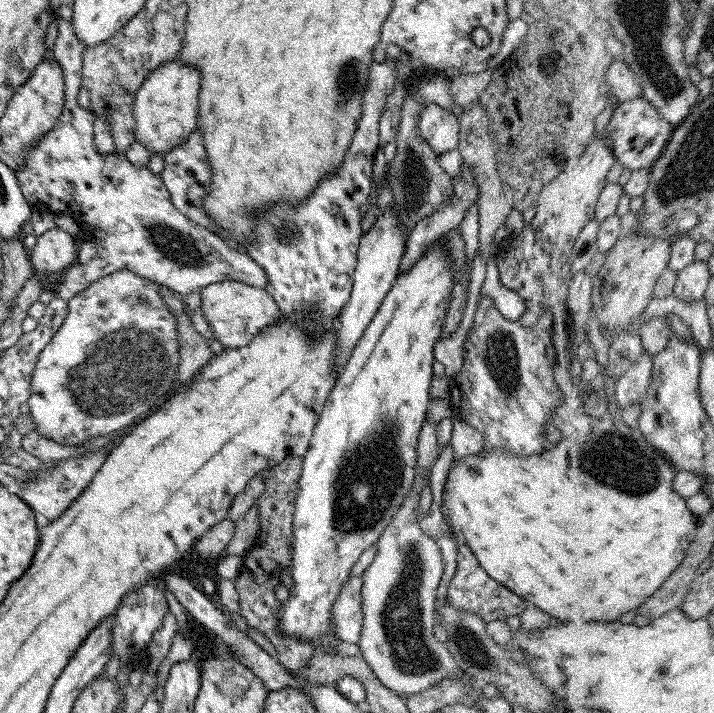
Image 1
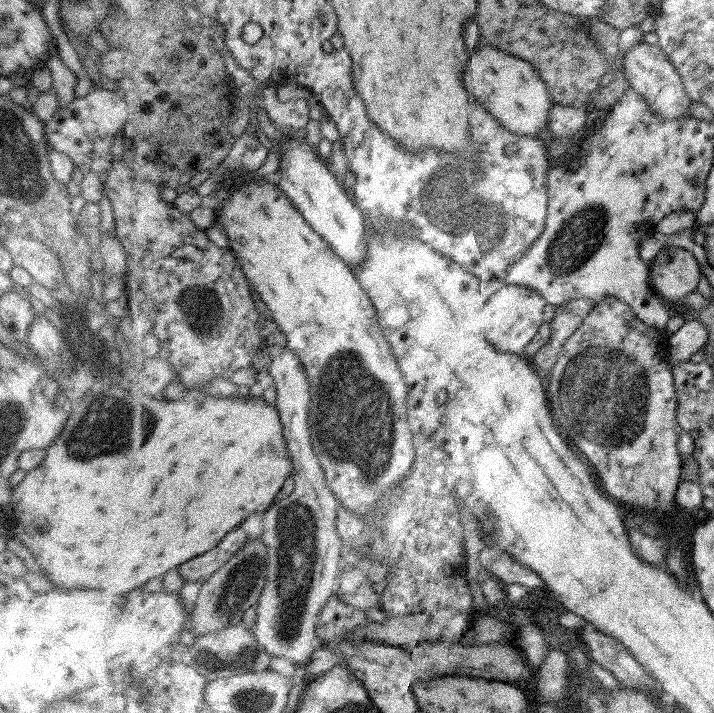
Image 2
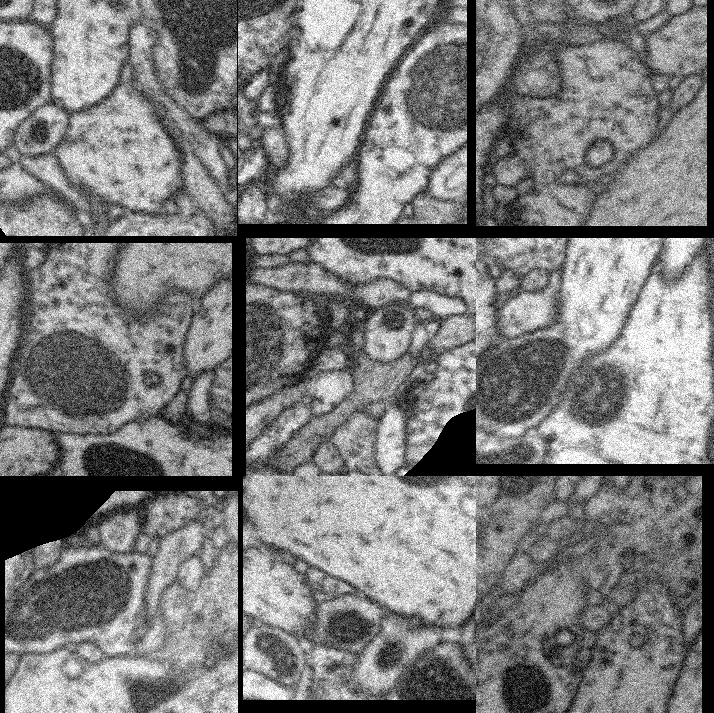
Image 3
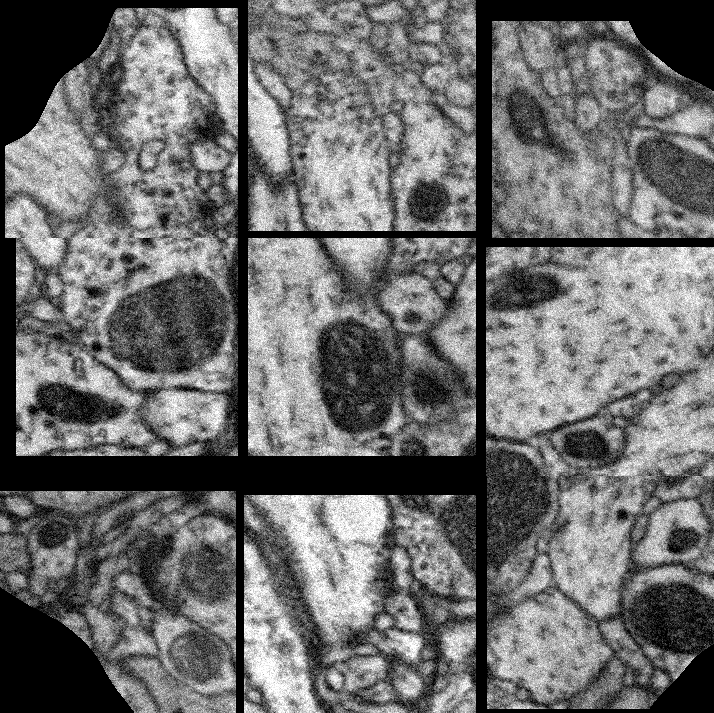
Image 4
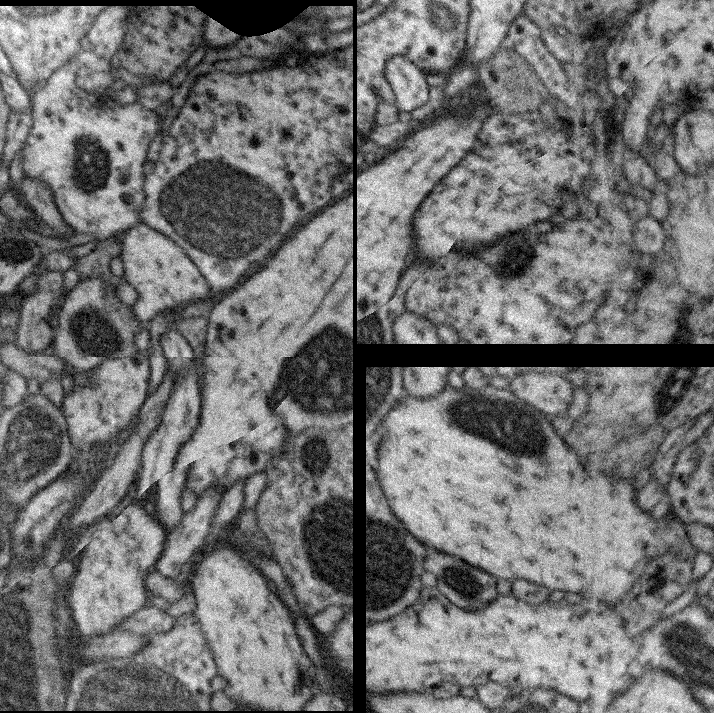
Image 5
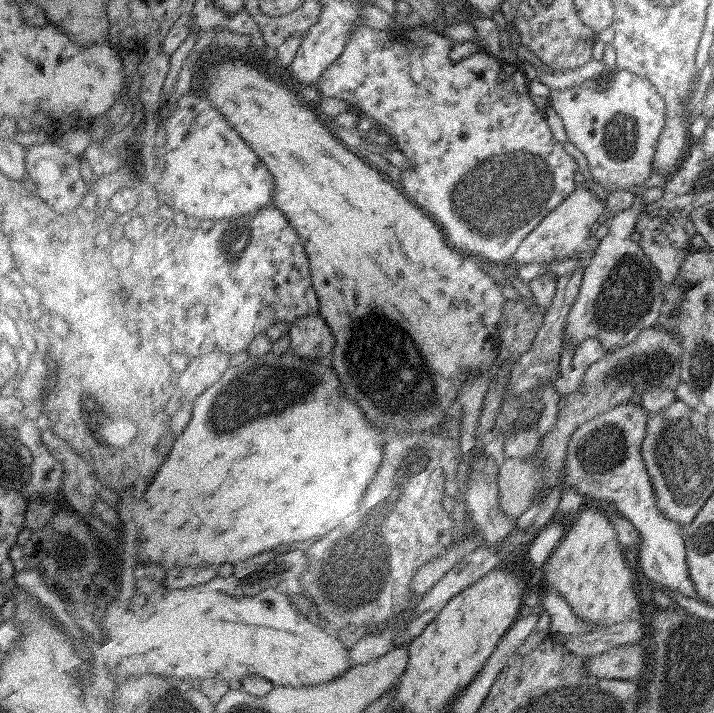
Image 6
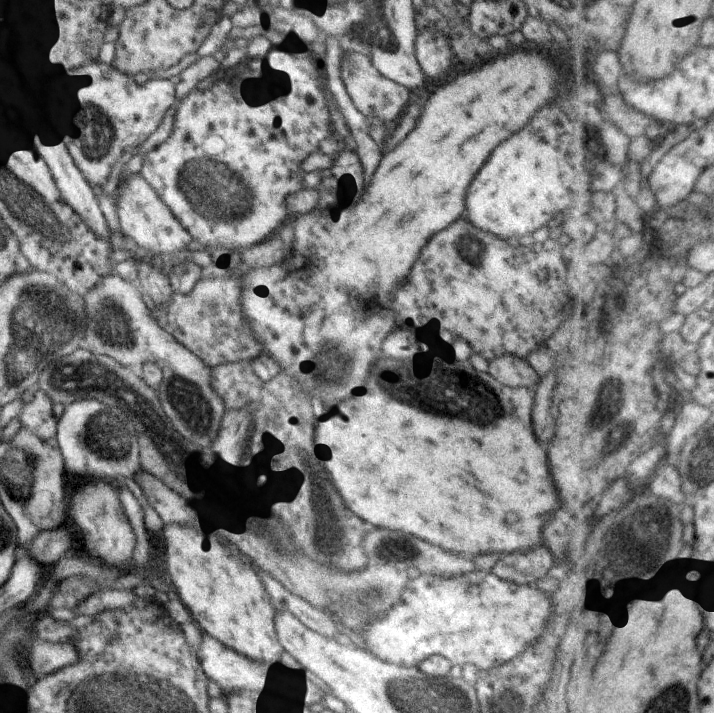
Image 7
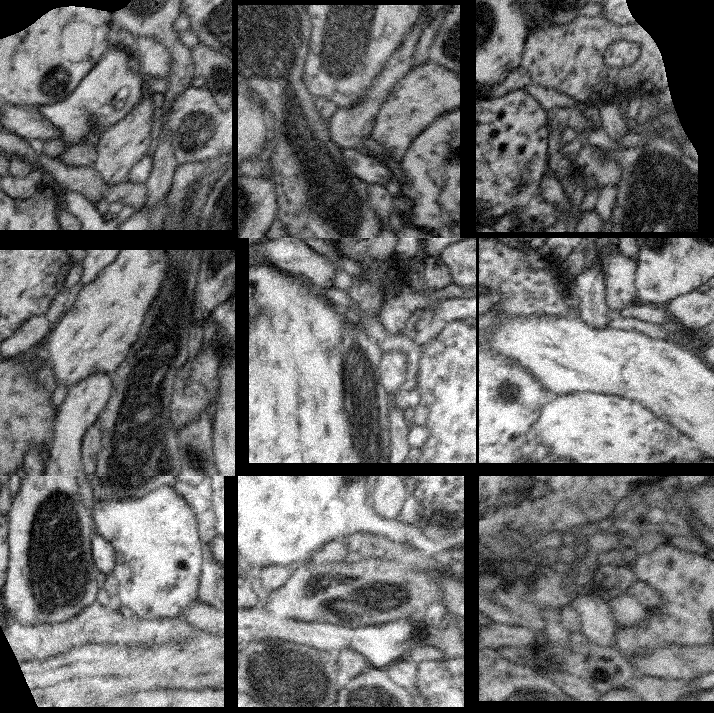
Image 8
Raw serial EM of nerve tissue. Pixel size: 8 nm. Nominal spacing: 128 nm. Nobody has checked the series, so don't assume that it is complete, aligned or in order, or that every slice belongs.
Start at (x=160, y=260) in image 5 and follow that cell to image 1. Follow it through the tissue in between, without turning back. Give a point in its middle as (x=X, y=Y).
(x=238, y=313)

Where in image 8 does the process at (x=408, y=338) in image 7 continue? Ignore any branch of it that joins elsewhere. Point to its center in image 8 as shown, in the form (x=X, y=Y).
(x=391, y=368)

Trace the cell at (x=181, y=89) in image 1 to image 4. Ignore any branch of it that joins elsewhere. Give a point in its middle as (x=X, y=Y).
(x=26, y=235)

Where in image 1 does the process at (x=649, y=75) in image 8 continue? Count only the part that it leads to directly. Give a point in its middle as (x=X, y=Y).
(x=112, y=70)

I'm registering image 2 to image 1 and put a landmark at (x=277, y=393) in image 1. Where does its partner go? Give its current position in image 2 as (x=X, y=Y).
(x=459, y=373)

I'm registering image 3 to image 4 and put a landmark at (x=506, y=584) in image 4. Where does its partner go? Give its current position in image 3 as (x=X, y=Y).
(x=177, y=89)

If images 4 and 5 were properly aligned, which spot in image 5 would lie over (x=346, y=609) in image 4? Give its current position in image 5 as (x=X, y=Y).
(x=183, y=486)

